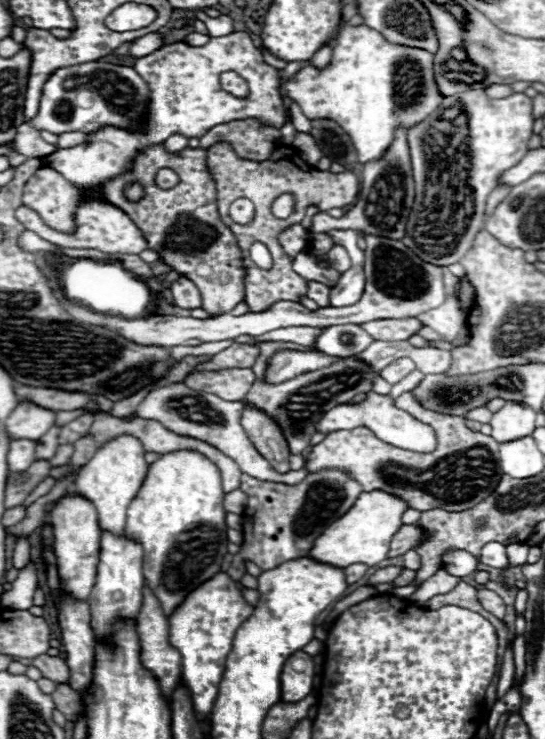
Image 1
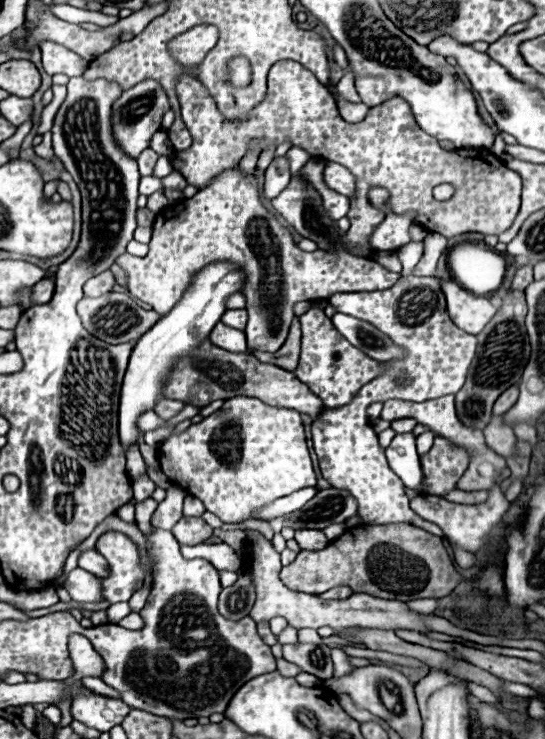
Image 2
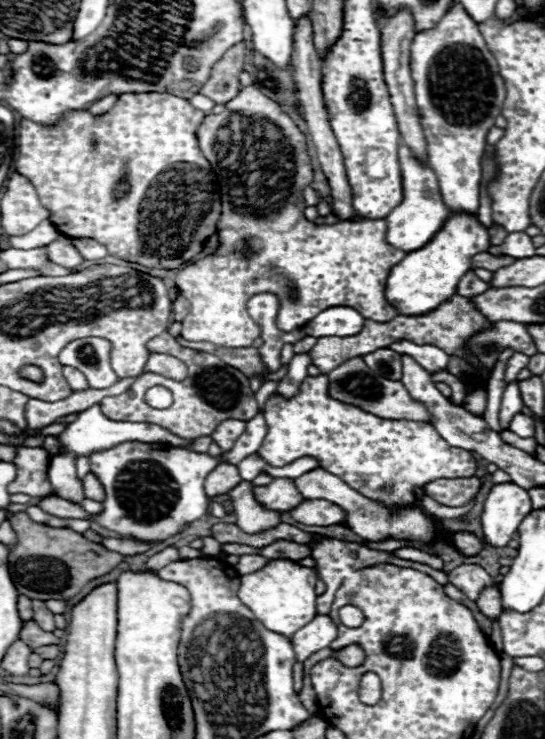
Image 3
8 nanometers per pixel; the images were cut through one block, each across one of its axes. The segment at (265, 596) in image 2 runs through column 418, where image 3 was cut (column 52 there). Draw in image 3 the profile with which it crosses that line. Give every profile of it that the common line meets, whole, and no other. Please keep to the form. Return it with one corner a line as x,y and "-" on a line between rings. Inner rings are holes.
32,602
34,604
34,622
48,632
54,632
54,614
44,606
44,602

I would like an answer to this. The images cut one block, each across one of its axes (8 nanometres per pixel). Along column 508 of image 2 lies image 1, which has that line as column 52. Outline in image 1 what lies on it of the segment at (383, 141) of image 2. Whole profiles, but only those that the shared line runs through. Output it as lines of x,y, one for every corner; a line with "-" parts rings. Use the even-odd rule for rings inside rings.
40,168
26,182
22,196
22,204
34,208
50,228
60,232
70,232
74,228
72,214
76,200
76,188
52,168

